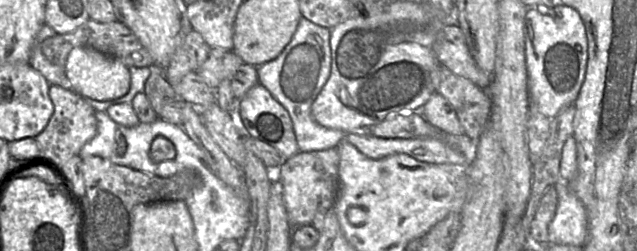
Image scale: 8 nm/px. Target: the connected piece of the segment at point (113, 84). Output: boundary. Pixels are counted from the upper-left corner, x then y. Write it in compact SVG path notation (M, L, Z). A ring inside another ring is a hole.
M75 47L70 51L66 59L65 74L72 85L72 91L97 101L120 98L130 89L129 67L120 60L90 47Z

